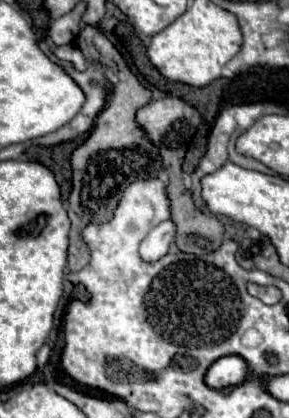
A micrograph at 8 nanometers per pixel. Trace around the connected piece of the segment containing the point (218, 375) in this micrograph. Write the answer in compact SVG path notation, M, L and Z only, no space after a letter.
M222 356L206 372L206 384L218 390L226 386L238 386L246 382L246 378L250 378L250 368L240 356Z

